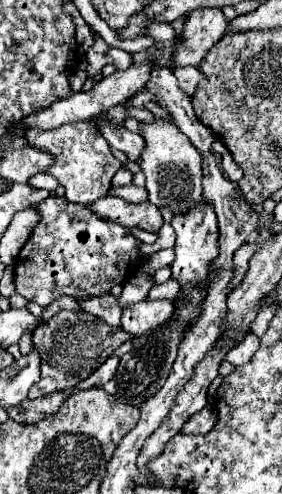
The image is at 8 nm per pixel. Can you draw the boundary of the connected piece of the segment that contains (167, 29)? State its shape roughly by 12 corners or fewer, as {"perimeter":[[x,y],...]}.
{"perimeter":[[148,24],[146,34],[154,42],[174,40],[172,26]]}

